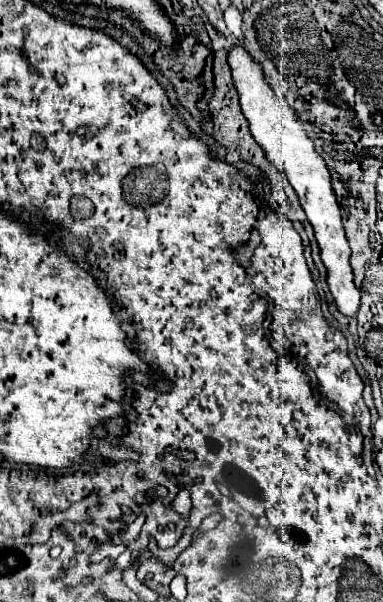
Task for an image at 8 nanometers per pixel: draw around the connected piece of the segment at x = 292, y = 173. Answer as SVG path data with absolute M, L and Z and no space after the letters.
M236 44L228 50L228 64L232 70L234 86L240 96L242 114L250 126L250 134L260 144L260 148L266 152L268 160L272 160L272 164L276 168L284 170L292 188L296 190L300 204L306 212L306 218L314 228L314 236L320 246L320 258L322 258L326 272L328 272L326 282L328 282L328 288L334 296L334 302L344 316L352 318L352 316L356 316L358 306L360 306L360 290L354 286L354 274L352 274L352 268L348 262L350 248L348 248L348 242L344 236L344 226L340 220L340 206L338 206L336 194L330 186L330 172L326 168L326 162L314 150L314 144L308 138L306 130L298 124L296 110L270 88L270 84L264 78L262 68L254 62L254 58L242 46Z

